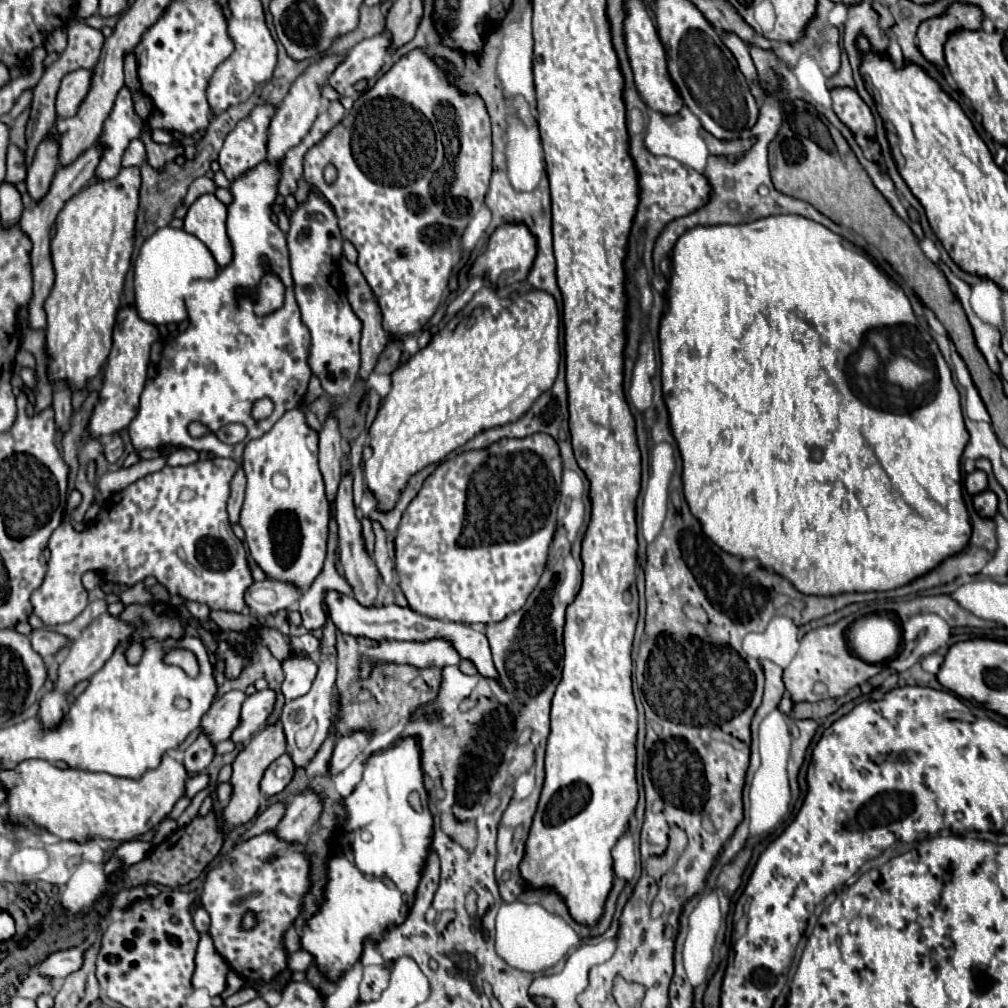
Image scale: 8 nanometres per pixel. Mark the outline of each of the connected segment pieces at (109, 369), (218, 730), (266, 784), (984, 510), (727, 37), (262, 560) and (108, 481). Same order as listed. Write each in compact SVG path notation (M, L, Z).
M128 305L118 311L116 325L114 325L114 345L112 345L112 353L108 357L108 365L104 371L104 387L100 391L98 405L94 407L94 413L88 425L88 433L92 437L118 433L126 429L130 421L136 417L138 407L140 407L140 393L146 383L150 347L156 339L160 339L156 325L148 325L148 321L140 321L136 309Z
M230 691L212 703L200 723L202 733L208 733L212 743L226 741L230 737L232 729L240 723L240 707L244 699L246 695L242 691Z
M282 755L264 771L264 777L260 781L260 791L268 797L276 795L292 781L292 775L294 775L292 759L288 755Z
M986 489L984 493L978 493L974 497L974 509L982 517L994 517L998 513L998 497L990 489Z
M722 31L722 41L724 41L724 45L732 51L732 55L736 57L740 71L742 71L750 81L756 81L756 69L754 69L754 63L752 63L752 59L750 59L750 53L748 53L746 43L744 43L736 33L730 33L730 31Z
M290 409L274 423L274 427L268 433L264 433L264 437L248 441L242 457L242 469L246 473L248 483L246 483L246 499L240 513L240 525L246 533L250 555L258 563L258 567L266 573L268 579L292 581L292 585L300 585L302 593L320 575L328 543L330 511L316 455L318 455L318 433L306 423L306 415L302 409Z
M166 451L162 453L162 457L152 459L152 461L138 461L136 465L128 467L128 469L118 469L114 473L106 473L100 481L98 481L98 489L100 493L96 495L96 501L104 501L106 495L112 495L128 485L132 485L134 481L138 481L140 477L146 477L148 473L156 473L166 465Z

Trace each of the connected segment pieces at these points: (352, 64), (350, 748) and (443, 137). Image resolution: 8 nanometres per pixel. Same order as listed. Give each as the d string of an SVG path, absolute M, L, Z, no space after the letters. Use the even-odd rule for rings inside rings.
M376 35L354 45L344 55L344 61L334 69L332 77L328 77L328 85L344 95L344 91L360 79L372 79L380 71L384 57L388 55L388 45L388 35Z
M360 731L338 739L336 749L332 753L332 761L328 763L328 775L336 775L336 773L344 771L356 759L356 755L368 745L368 741L370 741L370 737Z
M414 49L408 55L404 55L398 63L392 65L392 69L388 73L384 73L376 85L372 89L368 89L366 93L362 93L354 107L350 109L350 113L346 113L346 117L318 143L314 145L304 159L304 179L308 181L308 185L314 185L322 191L322 195L332 203L332 207L336 209L338 215L338 225L344 233L344 237L356 247L358 251L358 267L362 271L362 275L366 277L368 285L372 287L372 291L378 297L380 309L382 309L382 325L386 333L394 333L394 335L412 335L416 331L422 329L422 325L434 315L436 307L442 301L444 289L448 287L448 279L452 273L452 267L458 263L460 259L460 237L468 225L468 221L478 213L480 205L484 203L484 197L488 193L488 185L490 185L490 173L492 173L492 139L490 139L490 119L486 113L486 107L482 103L482 99L478 95L462 95L458 89L454 89L448 81L446 75L442 71L444 61L434 61L430 59L424 51ZM332 163L338 171L338 177L334 183L326 183L324 181L324 167Z

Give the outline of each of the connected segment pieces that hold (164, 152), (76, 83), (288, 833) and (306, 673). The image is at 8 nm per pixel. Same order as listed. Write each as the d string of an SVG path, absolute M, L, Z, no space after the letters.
M144 131L142 133L142 141L146 145L146 153L148 153L148 163L152 169L160 171L164 169L166 163L174 161L178 157L178 149L174 145L156 145L152 139L150 139L150 131Z
M76 69L68 73L60 83L60 93L56 95L56 115L58 117L72 117L78 111L78 105L86 97L90 89L92 71Z
M314 793L296 795L288 803L284 821L280 821L280 825L274 829L276 837L280 837L280 841L288 845L300 845L306 839L308 829L314 829L320 811L322 811L322 803L318 795Z
M290 639L290 645L292 653L288 653L288 657L282 661L282 669L286 675L282 683L282 693L286 699L296 699L310 691L318 669L316 663L294 645L294 639Z

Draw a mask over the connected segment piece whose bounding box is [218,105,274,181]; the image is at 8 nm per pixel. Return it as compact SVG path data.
M272 105L256 107L226 137L218 163L228 181L236 179L240 173L266 159L266 137L268 137L266 129L272 115L274 115Z

